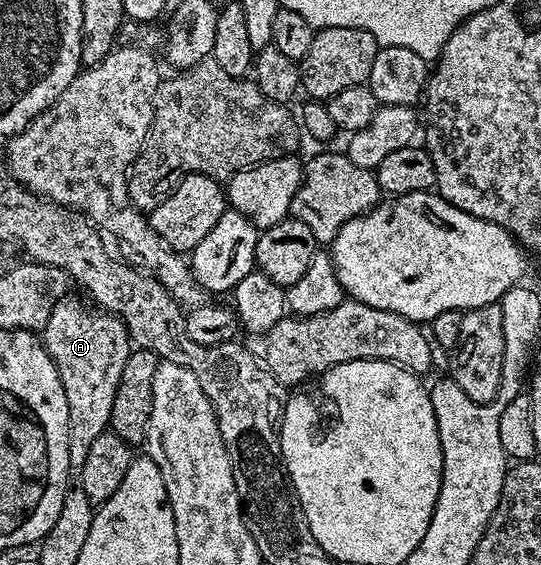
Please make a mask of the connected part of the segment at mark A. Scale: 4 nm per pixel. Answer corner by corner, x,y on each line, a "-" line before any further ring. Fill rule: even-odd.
73,295
62,297
51,311
43,330
45,350
51,355
63,383
63,395
67,395
69,408
69,476
80,479
83,463
91,443
109,429
111,403
115,403
115,391
119,387
119,375
123,375
123,363
131,352
129,332
114,313
100,308
88,309

